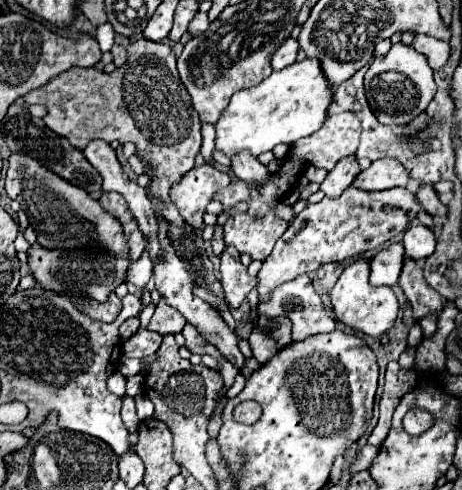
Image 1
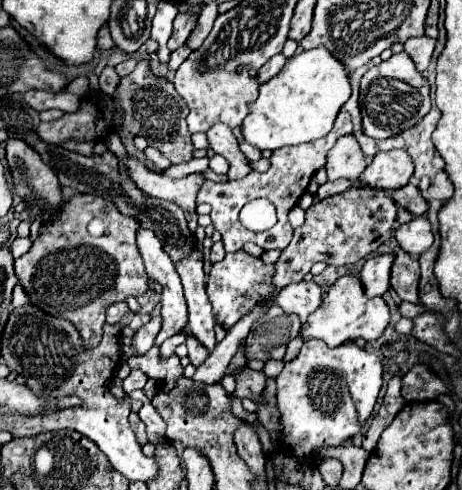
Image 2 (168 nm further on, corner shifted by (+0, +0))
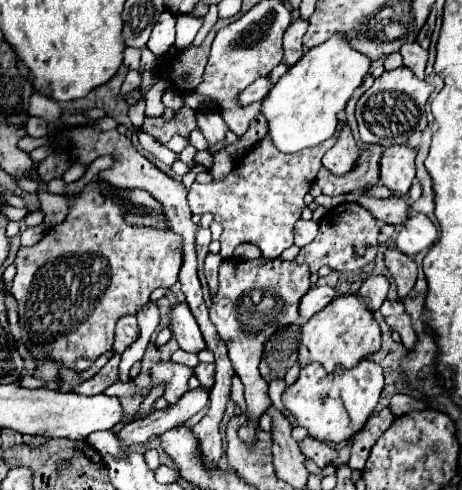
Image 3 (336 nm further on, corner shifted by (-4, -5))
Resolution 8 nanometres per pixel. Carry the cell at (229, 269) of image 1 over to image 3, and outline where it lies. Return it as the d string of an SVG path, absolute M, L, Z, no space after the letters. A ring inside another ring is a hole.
M274 258L264 262L256 260L224 260L220 266L220 288L212 298L210 320L218 328L222 342L228 346L228 358L234 364L236 374L244 384L244 396L248 406L248 424L240 428L240 438L248 444L254 442L254 430L258 418L268 410L268 384L258 372L258 364L264 352L264 344L274 332L284 326L298 324L298 306L302 296L310 290L310 272L306 264L296 264ZM252 290L264 290L264 296L248 296Z

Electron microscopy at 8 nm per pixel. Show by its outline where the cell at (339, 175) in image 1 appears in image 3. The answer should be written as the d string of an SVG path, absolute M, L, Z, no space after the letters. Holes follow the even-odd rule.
M344 124L344 128L338 132L336 144L324 154L322 164L324 164L324 168L328 168L334 174L344 174L356 164L358 152L360 152L360 148L356 146L350 128Z

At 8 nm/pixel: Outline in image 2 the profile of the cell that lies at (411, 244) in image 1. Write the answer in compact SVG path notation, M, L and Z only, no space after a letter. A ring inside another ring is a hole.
M414 217L410 223L402 225L396 231L396 241L406 253L410 253L414 259L418 259L434 243L430 221L424 217Z

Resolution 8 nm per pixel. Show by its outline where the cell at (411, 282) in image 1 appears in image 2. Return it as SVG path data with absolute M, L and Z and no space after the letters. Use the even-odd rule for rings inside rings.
M396 249L396 259L392 265L392 289L400 295L402 301L410 301L414 305L420 305L418 297L418 281L420 281L420 267L418 261L414 261L406 251Z

